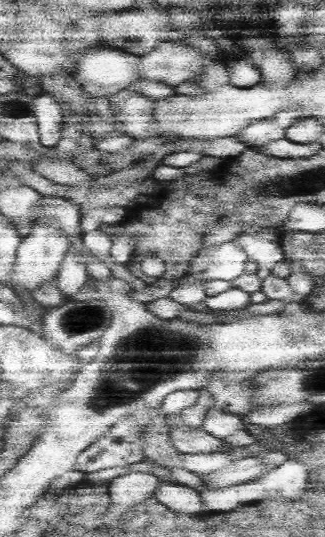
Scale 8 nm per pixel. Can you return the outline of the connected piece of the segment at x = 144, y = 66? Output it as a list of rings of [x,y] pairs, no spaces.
[[[160,42],[155,48],[151,48],[149,54],[141,56],[138,64],[138,73],[143,80],[155,80],[169,86],[177,86],[185,82],[185,64],[191,70],[191,62],[185,58],[185,50],[189,46],[179,46],[177,42]]]

